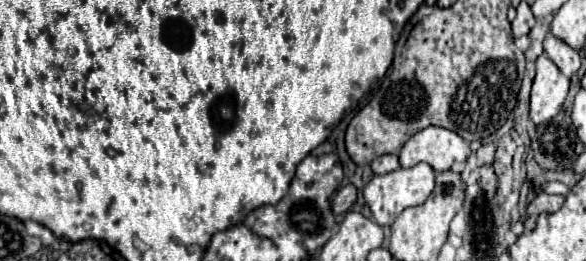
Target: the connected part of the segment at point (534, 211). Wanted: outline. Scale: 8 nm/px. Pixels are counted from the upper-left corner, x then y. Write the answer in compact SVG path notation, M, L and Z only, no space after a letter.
M539 193L527 207L527 219L525 219L525 229L533 231L535 221L541 213L557 213L561 205L565 203L565 197L561 195L549 195L549 193Z

